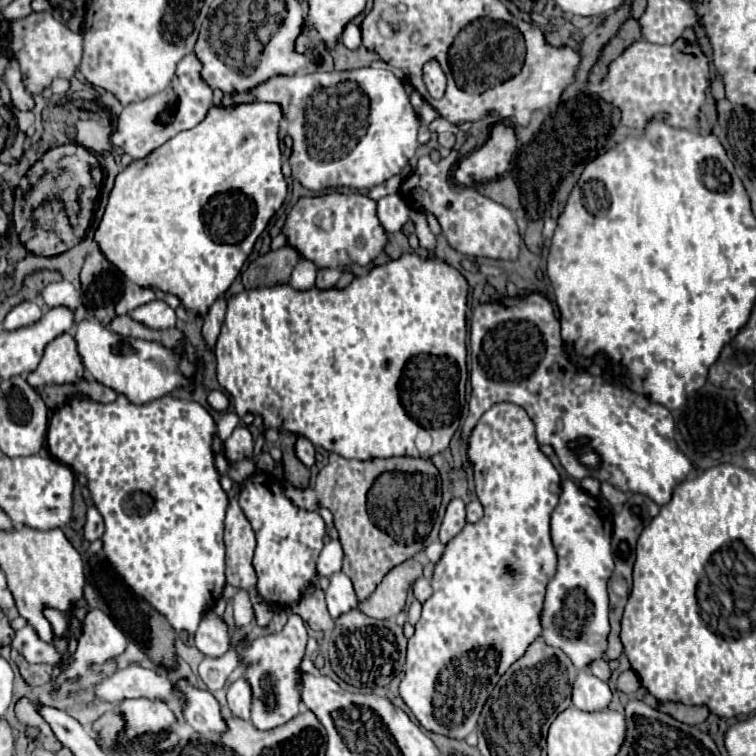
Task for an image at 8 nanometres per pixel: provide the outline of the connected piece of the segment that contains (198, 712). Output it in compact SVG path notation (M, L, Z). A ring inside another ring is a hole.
M179 680L175 686L177 690L183 692L187 700L185 720L193 726L193 730L215 732L215 734L223 734L227 730L227 722L221 714L221 706L207 690L199 690L187 684L187 680Z

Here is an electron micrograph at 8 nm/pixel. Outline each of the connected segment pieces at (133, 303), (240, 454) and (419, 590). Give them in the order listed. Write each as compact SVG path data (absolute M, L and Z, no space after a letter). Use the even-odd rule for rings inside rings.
M127 284L122 296L121 302L117 304L117 314L129 314L131 310L135 310L141 304L147 304L155 298L155 290L153 288L143 288L137 284Z
M237 426L225 442L225 456L231 462L239 462L253 456L253 438L245 426Z
M419 578L415 584L413 584L413 594L419 602L425 602L429 596L431 596L431 584L427 578Z

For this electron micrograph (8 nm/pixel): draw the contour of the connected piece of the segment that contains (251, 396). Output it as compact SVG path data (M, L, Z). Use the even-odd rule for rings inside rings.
M403 254L399 260L393 260L385 266L373 268L367 276L355 278L345 290L329 288L319 290L311 288L305 292L293 290L289 284L271 286L271 288L255 288L245 290L227 300L225 322L215 346L217 352L217 378L219 384L233 398L233 408L239 418L247 412L261 414L265 420L265 428L283 428L287 432L309 438L315 446L321 446L329 452L335 452L343 458L391 458L391 456L411 456L411 458L429 458L433 454L445 452L453 432L459 428L461 412L465 408L465 382L467 374L467 348L465 348L465 312L467 312L467 280L447 262L439 260L421 260L415 254ZM421 430L431 432L431 450L421 454L415 440Z

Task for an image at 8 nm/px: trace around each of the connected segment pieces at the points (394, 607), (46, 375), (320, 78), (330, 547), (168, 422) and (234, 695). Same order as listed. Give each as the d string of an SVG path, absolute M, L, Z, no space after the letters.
M405 560L399 566L391 568L375 592L359 602L359 610L371 618L391 618L397 616L405 608L407 588L423 574L423 568L417 560Z
M63 332L45 346L45 354L37 370L25 380L33 388L41 388L45 384L73 384L83 378L83 372L85 368L77 352L75 338L69 332Z
M357 68L345 72L315 72L305 76L275 76L257 86L251 94L261 102L275 102L281 106L287 132L293 138L293 152L289 156L293 178L309 190L323 190L327 186L369 190L399 174L419 144L415 112L409 104L401 80L389 70Z
M327 540L319 558L317 558L317 576L331 576L333 572L341 570L341 560L343 560L343 550L339 540Z
M123 394L117 396L115 402L109 404L99 404L93 402L89 398L81 398L81 396L71 396L63 406L59 406L49 422L49 432L47 432L47 446L49 452L63 462L65 466L69 466L73 472L85 474L89 480L89 490L93 496L93 502L99 510L99 514L105 520L105 532L101 536L103 540L103 554L109 560L109 564L113 566L113 570L121 576L121 580L135 592L139 594L145 602L149 602L159 614L163 614L169 624L179 632L179 630L187 630L189 634L193 634L201 622L201 616L215 606L215 602L221 598L223 586L225 586L225 542L223 542L223 530L225 530L225 512L229 506L227 494L219 484L219 474L217 468L213 464L213 436L217 432L215 420L213 416L199 404L193 400L181 400L181 398L173 398L173 396L163 396L159 400L153 400L149 404L141 404L135 406L131 404Z
M245 678L235 680L227 690L227 702L237 718L249 720L251 714L251 686Z

